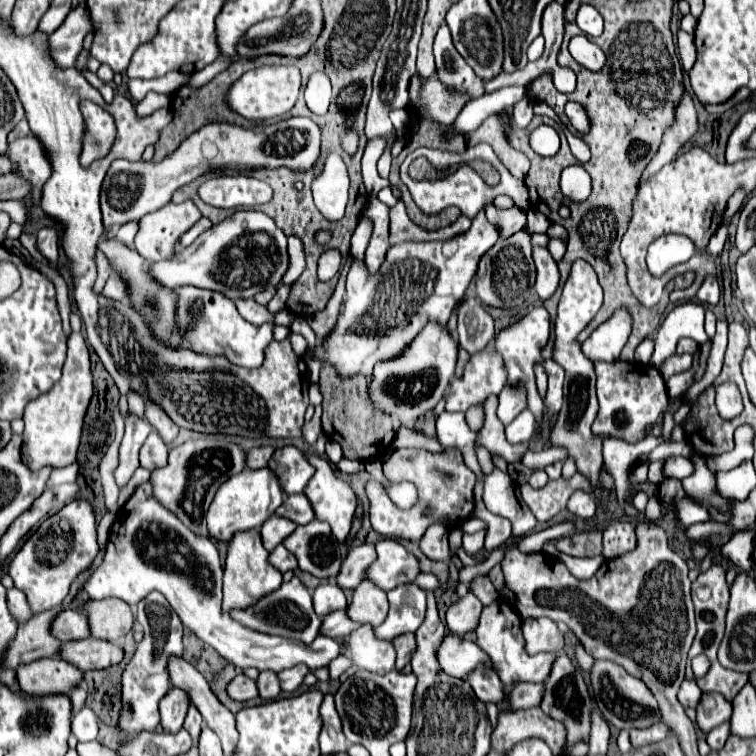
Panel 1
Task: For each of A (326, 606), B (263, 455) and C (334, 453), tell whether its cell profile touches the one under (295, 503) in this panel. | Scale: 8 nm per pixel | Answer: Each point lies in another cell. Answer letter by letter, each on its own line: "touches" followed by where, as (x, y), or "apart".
A: apart
B: apart
C: apart

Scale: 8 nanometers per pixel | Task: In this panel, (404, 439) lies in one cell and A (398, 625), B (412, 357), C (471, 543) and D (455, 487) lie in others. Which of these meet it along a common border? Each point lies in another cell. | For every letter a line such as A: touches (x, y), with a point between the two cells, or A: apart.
A: apart
B: touches (406, 425)
C: apart
D: touches (420, 448)

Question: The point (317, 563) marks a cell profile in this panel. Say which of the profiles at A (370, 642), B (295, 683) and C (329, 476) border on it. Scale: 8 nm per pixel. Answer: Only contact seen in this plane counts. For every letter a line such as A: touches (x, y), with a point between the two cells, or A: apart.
A: apart
B: apart
C: touches (331, 530)

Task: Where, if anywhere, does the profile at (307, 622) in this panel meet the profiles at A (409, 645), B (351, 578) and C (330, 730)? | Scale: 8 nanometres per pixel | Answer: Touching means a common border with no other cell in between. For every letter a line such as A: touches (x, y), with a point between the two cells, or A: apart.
A: apart
B: apart
C: apart

